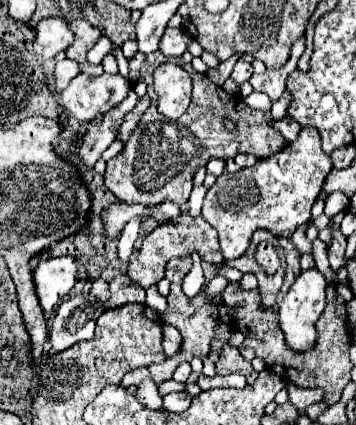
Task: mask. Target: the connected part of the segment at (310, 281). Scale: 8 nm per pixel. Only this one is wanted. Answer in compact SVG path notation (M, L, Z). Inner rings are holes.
M318 269L302 271L298 275L298 279L292 283L292 287L288 289L288 293L278 309L278 323L284 333L284 341L286 341L288 349L292 349L294 353L304 353L316 345L316 337L318 337L316 321L322 315L324 305L326 305L326 279L324 279L324 275Z

